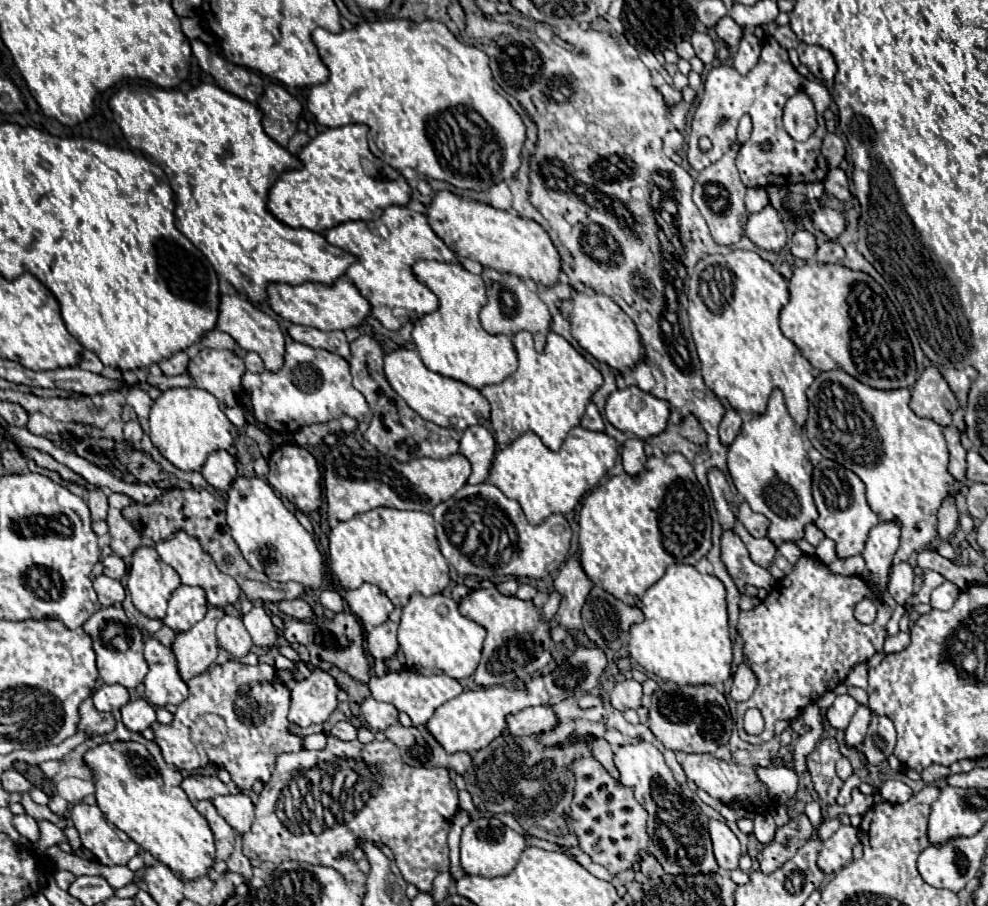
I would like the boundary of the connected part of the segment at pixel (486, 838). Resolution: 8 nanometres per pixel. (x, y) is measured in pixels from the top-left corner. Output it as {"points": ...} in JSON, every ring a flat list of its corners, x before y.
{"points":[[477,819,477,821,471,821,467,827,463,827,463,833,461,833,461,867,469,875,481,875,481,877,509,875,515,869,525,847,527,847,525,839,519,833,515,833,513,829,509,829,507,825,503,825,501,821]]}

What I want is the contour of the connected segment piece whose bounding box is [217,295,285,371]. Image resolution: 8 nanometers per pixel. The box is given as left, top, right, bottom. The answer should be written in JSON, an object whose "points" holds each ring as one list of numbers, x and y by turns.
{"points":[[223,295,221,297,217,329,229,333,237,341,237,345,243,347,245,351,259,353,259,357,265,363,265,369,269,369,269,371,281,369,283,355,285,355,283,331,281,331,281,327,279,327,279,323,275,319,271,319,269,315,265,315,263,311,253,307,245,297,241,297,241,295]]}

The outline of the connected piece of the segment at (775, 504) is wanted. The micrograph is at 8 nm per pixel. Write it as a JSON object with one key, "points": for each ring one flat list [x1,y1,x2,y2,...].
{"points":[[773,389,765,413,745,417,739,435,727,447,727,467,733,485,755,513,771,521,767,537,775,543,803,539,803,527,819,517,812,497,813,465,807,457,803,433,797,429,785,407,783,393]]}

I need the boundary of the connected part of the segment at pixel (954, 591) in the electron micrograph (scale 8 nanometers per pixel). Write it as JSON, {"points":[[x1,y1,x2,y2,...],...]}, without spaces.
{"points":[[945,581,941,587,937,587,931,593,931,607,933,609,941,609,941,611,947,611,947,609,953,607,953,601,957,599,957,595,959,595,959,587,955,583]]}

